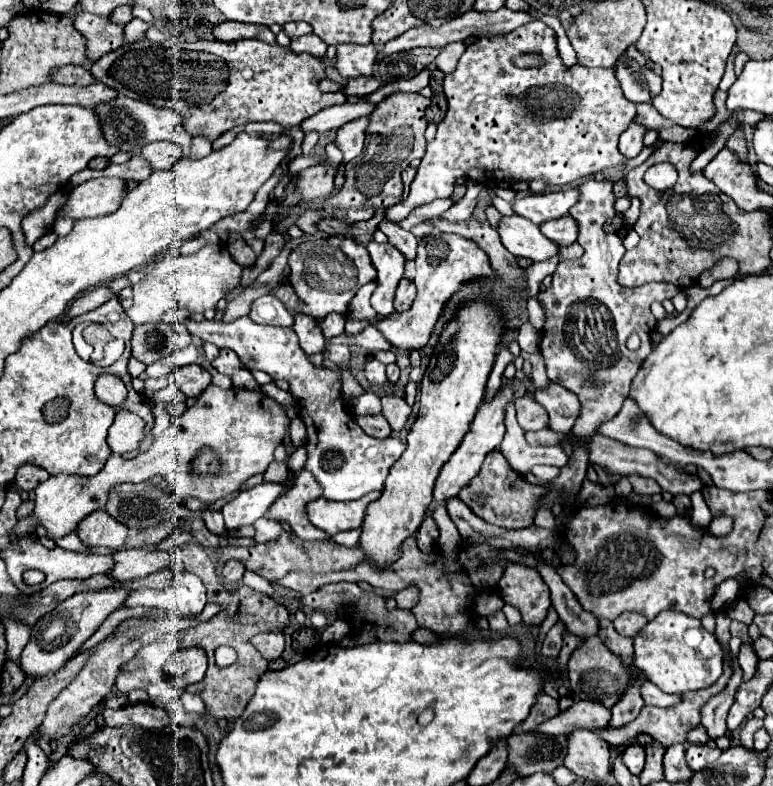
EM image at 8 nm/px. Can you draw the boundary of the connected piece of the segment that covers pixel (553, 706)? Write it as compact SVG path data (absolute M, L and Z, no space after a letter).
M542 693L540 699L538 699L538 703L536 703L536 707L532 707L528 719L520 725L520 729L522 729L524 733L534 731L540 723L544 723L544 721L556 717L558 713L560 713L560 709L558 709L558 701L552 699L550 695L546 695L546 693Z

